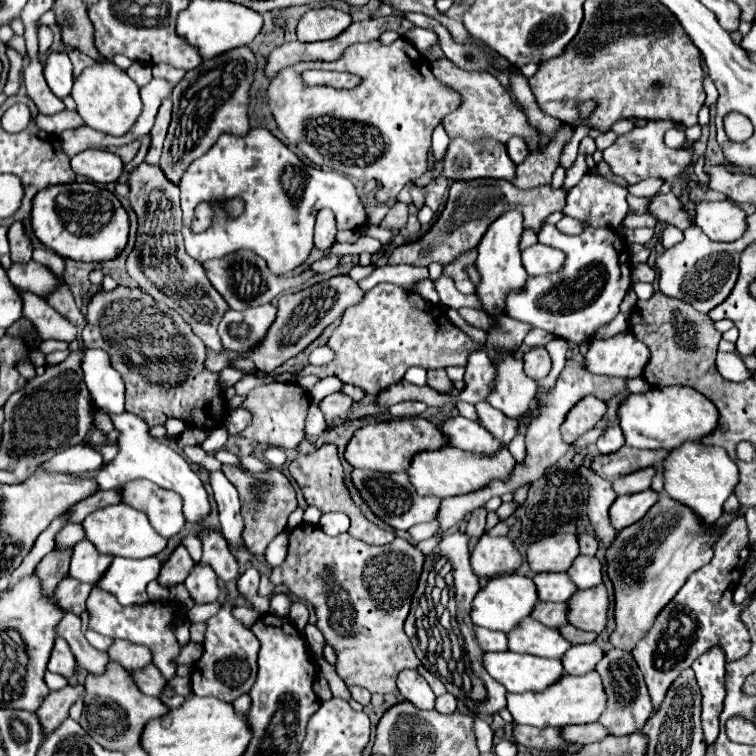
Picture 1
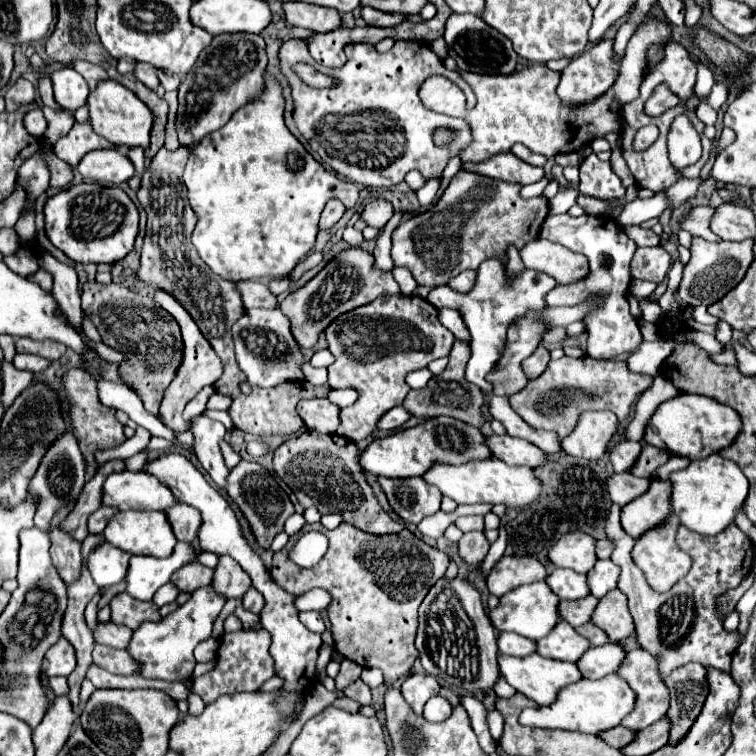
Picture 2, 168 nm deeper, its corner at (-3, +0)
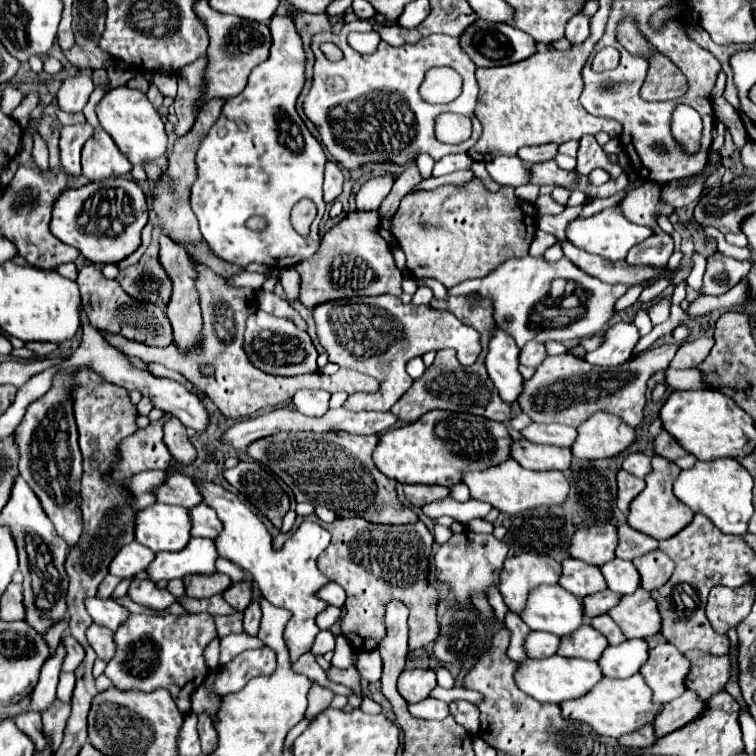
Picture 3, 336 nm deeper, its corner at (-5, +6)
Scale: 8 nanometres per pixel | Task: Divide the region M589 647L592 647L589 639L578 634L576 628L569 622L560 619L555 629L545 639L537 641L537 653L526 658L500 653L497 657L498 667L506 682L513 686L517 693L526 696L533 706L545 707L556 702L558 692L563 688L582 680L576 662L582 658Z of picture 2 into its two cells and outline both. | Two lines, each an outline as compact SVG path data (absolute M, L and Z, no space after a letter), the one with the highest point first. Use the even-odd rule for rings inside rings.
M560 619L545 639L537 641L537 653L544 658L576 663L592 647L589 639L577 633L574 626Z
M500 653L497 657L498 667L506 682L513 686L517 693L527 697L528 701L536 707L545 707L554 704L558 692L574 682L582 680L581 671L576 663L544 658L539 653L531 654L526 658L508 656Z

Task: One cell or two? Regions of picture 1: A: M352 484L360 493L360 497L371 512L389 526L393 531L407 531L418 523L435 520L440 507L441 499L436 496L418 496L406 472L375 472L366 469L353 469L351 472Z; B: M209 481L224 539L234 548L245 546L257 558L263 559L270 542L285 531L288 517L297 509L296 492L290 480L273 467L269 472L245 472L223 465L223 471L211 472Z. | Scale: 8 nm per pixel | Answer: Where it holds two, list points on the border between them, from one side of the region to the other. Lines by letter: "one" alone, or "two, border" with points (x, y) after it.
A: one
B: two, border (223, 471), (225, 477), (237, 491), (240, 512), (244, 523), (241, 537), (245, 545)

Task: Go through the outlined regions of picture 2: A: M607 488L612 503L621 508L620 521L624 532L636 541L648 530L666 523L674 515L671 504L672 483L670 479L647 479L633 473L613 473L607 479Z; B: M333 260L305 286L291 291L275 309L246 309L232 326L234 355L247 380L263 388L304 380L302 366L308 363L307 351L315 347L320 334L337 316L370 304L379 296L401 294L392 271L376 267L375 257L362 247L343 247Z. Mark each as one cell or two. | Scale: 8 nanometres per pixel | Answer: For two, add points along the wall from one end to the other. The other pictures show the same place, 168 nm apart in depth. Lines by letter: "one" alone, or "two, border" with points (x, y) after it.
A: two, border (650, 479), (646, 490), (621, 508)
B: two, border (278, 306), (290, 321), (290, 330), (293, 338), (301, 348), (307, 350)

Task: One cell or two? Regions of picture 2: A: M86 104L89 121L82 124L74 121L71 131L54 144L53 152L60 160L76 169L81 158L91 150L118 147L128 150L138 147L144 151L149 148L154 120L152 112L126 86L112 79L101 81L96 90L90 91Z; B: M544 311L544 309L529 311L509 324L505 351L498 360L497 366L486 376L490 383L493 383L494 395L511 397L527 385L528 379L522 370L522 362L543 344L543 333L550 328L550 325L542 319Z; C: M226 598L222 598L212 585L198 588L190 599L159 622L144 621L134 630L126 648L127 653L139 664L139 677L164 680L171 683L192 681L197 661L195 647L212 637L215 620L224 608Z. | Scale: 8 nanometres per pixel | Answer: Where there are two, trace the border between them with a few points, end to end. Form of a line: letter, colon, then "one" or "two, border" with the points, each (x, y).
A: two, border (89, 121), (90, 125), (115, 147)
B: one
C: one

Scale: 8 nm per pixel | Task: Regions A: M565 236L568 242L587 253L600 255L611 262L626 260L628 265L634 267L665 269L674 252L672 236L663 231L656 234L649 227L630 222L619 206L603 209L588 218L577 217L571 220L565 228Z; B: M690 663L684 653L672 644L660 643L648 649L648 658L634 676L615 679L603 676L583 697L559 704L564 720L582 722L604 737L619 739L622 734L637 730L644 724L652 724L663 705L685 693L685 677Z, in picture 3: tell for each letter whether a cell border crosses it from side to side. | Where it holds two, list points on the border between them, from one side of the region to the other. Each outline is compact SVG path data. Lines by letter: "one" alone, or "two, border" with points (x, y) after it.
A: two, border (654, 233), (637, 243), (626, 254), (626, 259)
B: two, border (637, 673), (641, 675), (651, 691), (651, 700), (662, 705)

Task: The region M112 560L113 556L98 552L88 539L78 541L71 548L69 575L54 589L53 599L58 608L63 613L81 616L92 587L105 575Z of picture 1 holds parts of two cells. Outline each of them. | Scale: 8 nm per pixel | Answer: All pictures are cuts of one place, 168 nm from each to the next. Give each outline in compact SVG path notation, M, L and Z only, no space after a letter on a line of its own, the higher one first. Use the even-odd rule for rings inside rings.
M88 539L78 541L71 548L71 564L69 577L79 580L82 583L97 585L97 582L106 573L113 556L100 553Z
M67 576L54 589L53 599L55 599L55 603L57 603L58 608L62 609L63 613L81 616L80 614L86 610L87 598L93 586L93 584L82 583L73 577Z

